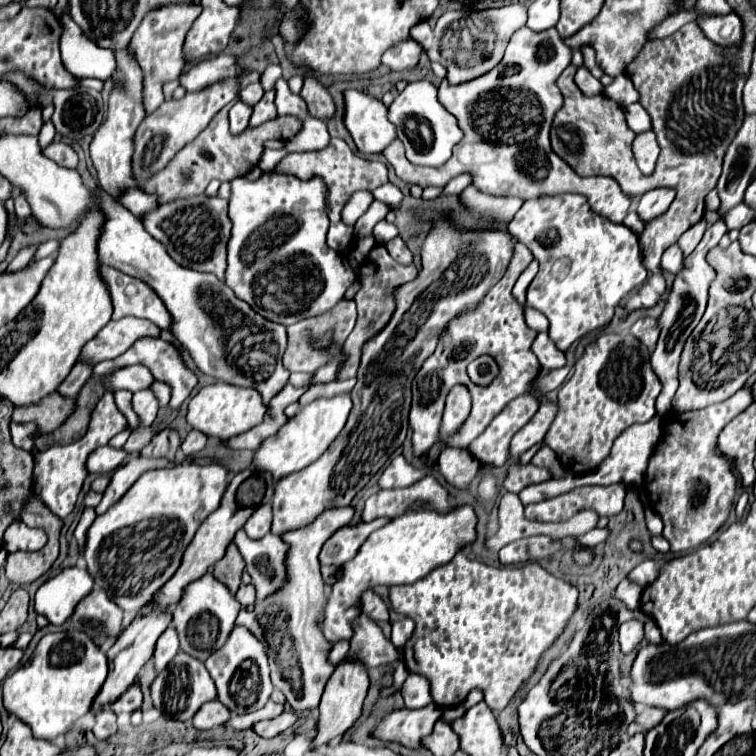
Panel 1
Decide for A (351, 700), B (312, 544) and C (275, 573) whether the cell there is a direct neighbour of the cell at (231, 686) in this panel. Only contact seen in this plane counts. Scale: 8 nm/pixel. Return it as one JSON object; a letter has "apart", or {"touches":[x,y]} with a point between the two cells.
{"A":"apart","B":{"touches":[263,648]},"C":"apart"}

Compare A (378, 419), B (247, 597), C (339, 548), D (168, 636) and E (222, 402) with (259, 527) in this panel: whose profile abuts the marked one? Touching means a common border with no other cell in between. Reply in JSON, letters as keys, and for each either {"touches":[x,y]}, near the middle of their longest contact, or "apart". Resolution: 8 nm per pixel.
{"A":{"touches":[272,517]},"B":"apart","C":"apart","D":"apart","E":"apart"}

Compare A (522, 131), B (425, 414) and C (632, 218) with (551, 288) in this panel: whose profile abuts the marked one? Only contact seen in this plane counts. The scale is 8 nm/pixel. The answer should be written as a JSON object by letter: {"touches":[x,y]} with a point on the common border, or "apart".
{"A":{"touches":[585,198]},"B":{"touches":[527,248]},"C":{"touches":[631,229]}}

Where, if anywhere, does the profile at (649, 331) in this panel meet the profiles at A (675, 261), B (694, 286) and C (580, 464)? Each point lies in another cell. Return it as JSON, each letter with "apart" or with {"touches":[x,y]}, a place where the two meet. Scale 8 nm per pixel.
{"A":"apart","B":{"touches":[658,334]},"C":{"touches":[639,340]}}

